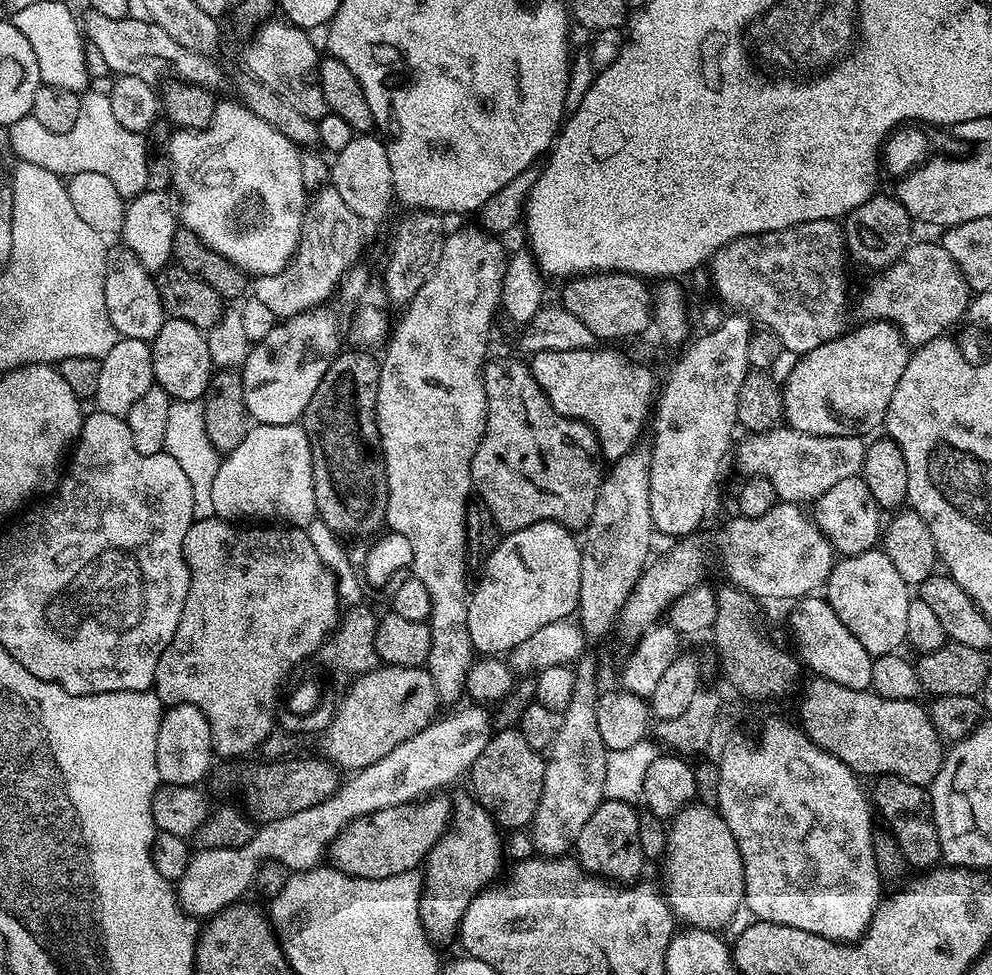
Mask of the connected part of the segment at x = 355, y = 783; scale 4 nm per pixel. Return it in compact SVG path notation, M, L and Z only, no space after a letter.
M480 706L468 707L472 708L457 707L455 709L457 712L453 716L448 716L445 720L437 719L418 734L414 734L414 738L394 746L394 750L390 750L390 754L386 754L386 758L378 758L378 762L360 769L359 772L351 773L326 802L322 802L318 806L310 806L310 810L298 810L298 813L287 815L286 818L265 821L260 826L262 828L259 827L253 833L246 846L207 848L197 851L198 854L195 853L189 859L185 874L176 884L180 908L189 916L210 918L237 903L243 897L241 895L251 889L254 876L263 863L275 861L289 871L306 872L310 868L317 867L327 857L328 848L332 845L333 838L358 818L369 816L378 810L386 810L390 806L416 802L437 790L444 790L440 788L454 783L463 772L465 775L471 769L472 763L476 761L478 754L482 754L482 750L486 750L486 742L494 734L493 721L490 719L489 713Z

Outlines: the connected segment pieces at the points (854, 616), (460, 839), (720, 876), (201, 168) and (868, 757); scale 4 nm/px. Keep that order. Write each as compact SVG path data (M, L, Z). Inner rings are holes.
M882 550L845 556L832 565L826 585L826 599L834 614L873 658L895 653L908 639L906 610L910 585L903 581Z
M467 795L458 797L456 805L451 805L450 827L428 851L422 864L420 921L428 939L437 946L457 939L466 906L493 883L491 880L500 872L500 859L506 856L505 849L504 852L500 849L502 832L496 821L476 801L475 795Z
M693 802L667 825L666 831L668 844L662 857L662 895L672 915L689 929L726 927L744 904L744 867L730 826L726 826L719 811Z
M217 103L214 118L205 128L173 131L168 160L172 163L172 184L176 187L174 192L179 200L183 227L210 246L210 250L257 278L278 274L287 267L296 255L299 242L274 234L266 236L266 228L252 228L256 226L254 216L260 210L250 202L256 188L252 182L252 166L282 166L282 160L292 162L292 151L297 145L278 134L274 126L262 122L243 103L235 103ZM280 154L286 156L278 162Z
M819 678L812 681L804 688L804 697L800 700L799 727L805 736L816 744L823 752L828 752L838 758L857 777L872 776L897 776L911 784L921 786L931 785L932 779L944 761L945 745L940 740L929 716L929 709L920 702L913 700L890 700L876 695L872 690L859 692L846 689L837 682Z

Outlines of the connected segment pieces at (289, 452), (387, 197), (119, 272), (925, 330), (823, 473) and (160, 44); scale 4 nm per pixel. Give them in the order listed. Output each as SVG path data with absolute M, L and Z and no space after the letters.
M299 423L256 424L238 442L234 451L227 453L220 461L220 469L214 478L214 513L220 518L232 516L257 516L260 522L279 522L284 526L307 529L317 519L312 477L312 451L308 435Z
M374 134L355 135L349 145L335 155L331 165L330 184L346 206L365 223L372 224L384 219L396 199L393 170L383 141Z
M118 246L108 252L107 268L106 306L119 337L152 341L157 336L158 330L164 325L166 313L151 271L147 270L133 251L125 246Z
M912 242L901 259L879 273L872 289L860 300L863 319L887 320L904 335L904 343L919 346L945 335L951 324L965 319L970 289L943 243Z
M777 426L771 432L745 435L745 440L735 445L736 464L745 477L761 476L776 491L777 501L786 504L811 505L819 496L826 494L830 486L851 476L860 476L864 466L865 441L859 436L811 436L787 426Z
M91 10L85 11L85 13L85 16L82 16L82 31L87 43L96 48L99 54L102 54L105 60L110 62L111 71L117 77L136 75L146 81L154 82L156 78L172 76L168 78L175 78L185 84L197 84L209 90L219 89L219 84L224 80L223 74L211 64L213 61L209 57L186 50L186 46L178 46L178 42L174 42L174 38L170 38L170 34L166 34L166 30L162 30L162 26L153 24L147 18L135 20L135 15L129 14L115 20L114 18L106 18L106 14L98 14Z

